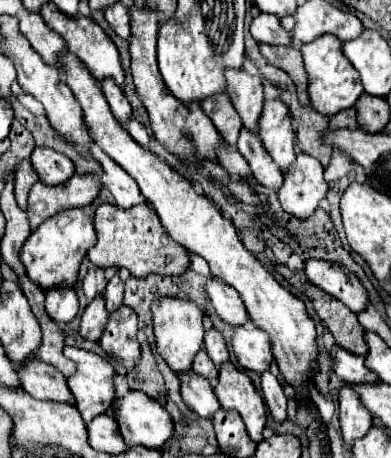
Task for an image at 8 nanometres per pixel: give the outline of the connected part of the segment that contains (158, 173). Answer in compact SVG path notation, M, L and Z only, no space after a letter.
M66 52L66 82L82 106L86 126L90 126L94 142L136 180L140 192L144 194L152 210L158 214L168 236L190 252L192 248L198 248L198 256L202 256L208 262L214 276L210 276L208 282L204 284L204 292L212 302L216 314L230 326L242 326L242 322L248 322L250 314L250 320L260 330L268 332L272 354L278 362L284 380L292 384L298 390L298 394L308 396L308 388L302 384L312 372L312 364L316 360L318 350L316 350L316 326L312 318L308 318L304 302L298 296L290 294L286 288L282 288L274 280L274 276L262 266L262 262L246 250L246 246L238 238L234 224L230 220L224 220L222 214L212 206L212 202L206 196L198 194L186 178L176 174L156 154L146 152L140 144L132 140L132 136L126 130L122 130L122 126L118 126L118 122L114 122L114 114L110 114L110 108L106 106L100 82L70 52Z

